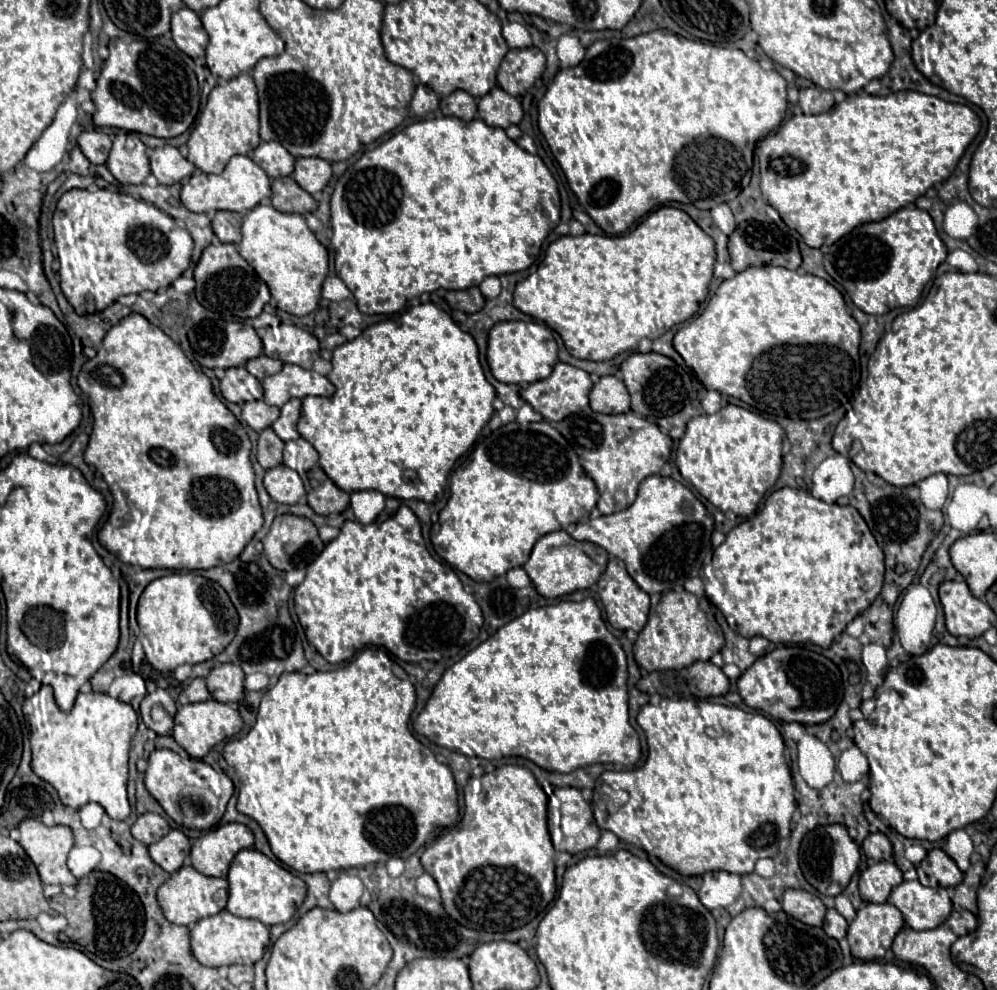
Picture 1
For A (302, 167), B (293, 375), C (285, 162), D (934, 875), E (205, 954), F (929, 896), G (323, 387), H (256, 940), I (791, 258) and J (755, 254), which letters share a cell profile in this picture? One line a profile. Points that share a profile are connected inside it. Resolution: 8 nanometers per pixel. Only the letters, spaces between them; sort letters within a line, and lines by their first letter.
A
B G
C
D
E H
F
I J

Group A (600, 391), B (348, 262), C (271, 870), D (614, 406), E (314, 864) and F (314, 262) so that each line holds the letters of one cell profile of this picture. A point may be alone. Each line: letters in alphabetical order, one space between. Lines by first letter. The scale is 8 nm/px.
A D
B
C
E
F

